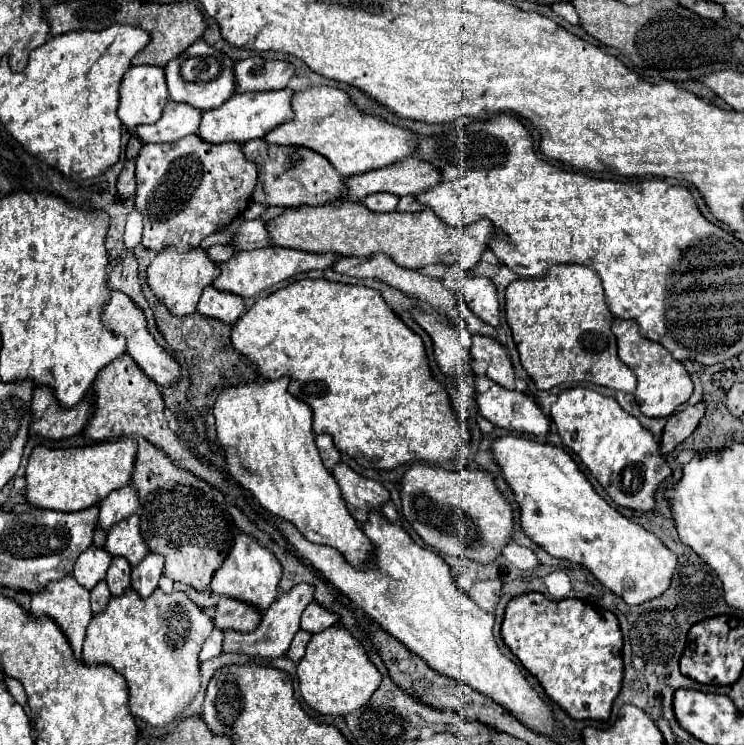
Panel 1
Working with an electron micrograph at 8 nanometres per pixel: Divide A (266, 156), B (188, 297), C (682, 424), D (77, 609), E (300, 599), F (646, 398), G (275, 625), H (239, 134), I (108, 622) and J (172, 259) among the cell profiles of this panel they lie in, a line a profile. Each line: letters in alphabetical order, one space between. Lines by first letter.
A
B J
C
D
E G
F
H
I

